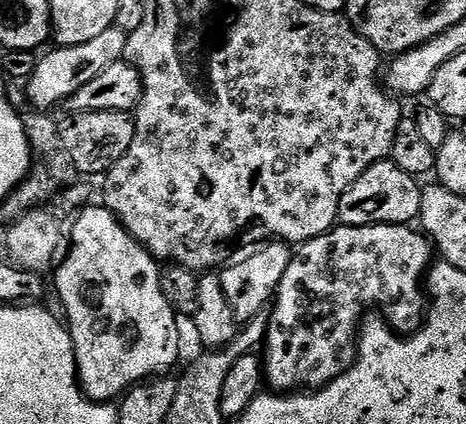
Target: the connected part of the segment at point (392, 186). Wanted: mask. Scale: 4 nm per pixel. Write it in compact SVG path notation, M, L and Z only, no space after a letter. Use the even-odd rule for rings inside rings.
M384 160L370 166L341 196L339 222L345 226L405 226L418 219L422 195L420 183L412 174Z

